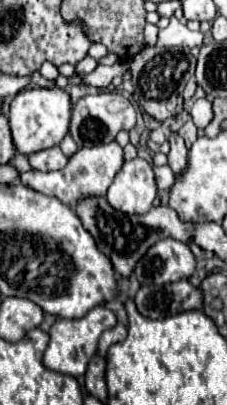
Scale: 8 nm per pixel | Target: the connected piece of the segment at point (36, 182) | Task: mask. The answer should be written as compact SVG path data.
M118 142L110 144L98 144L90 148L80 148L74 156L70 156L68 164L62 170L52 170L52 172L38 172L38 170L28 170L20 174L20 182L24 186L30 186L36 192L56 196L60 202L66 206L74 208L80 200L88 196L104 196L108 186L112 184L114 176L122 168L124 158L122 158L122 148Z

